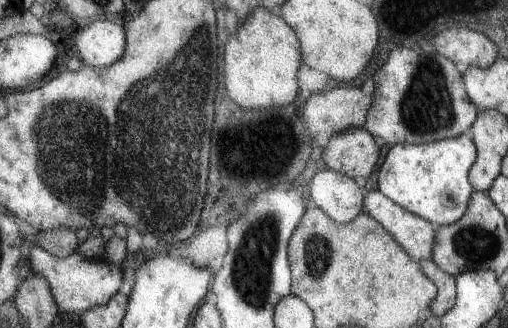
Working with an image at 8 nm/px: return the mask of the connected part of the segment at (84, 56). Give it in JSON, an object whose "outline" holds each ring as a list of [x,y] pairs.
{"outline":[[[100,18],[78,23],[73,35],[81,62],[92,67],[109,66],[119,60],[127,44],[123,26]]]}

